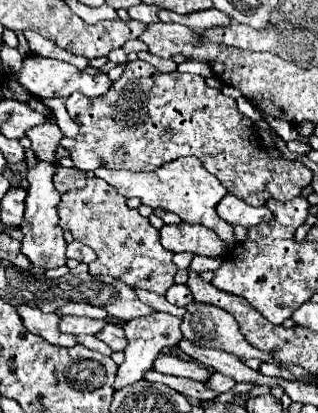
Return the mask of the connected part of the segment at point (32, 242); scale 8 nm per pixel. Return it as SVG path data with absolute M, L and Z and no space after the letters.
M38 160L34 168L28 168L26 180L28 180L28 196L26 196L26 212L20 230L24 232L22 240L22 254L32 262L36 268L58 268L66 264L66 242L62 236L62 230L58 228L58 214L56 206L60 202L60 192L52 184L52 176L56 170L56 162L44 162Z

